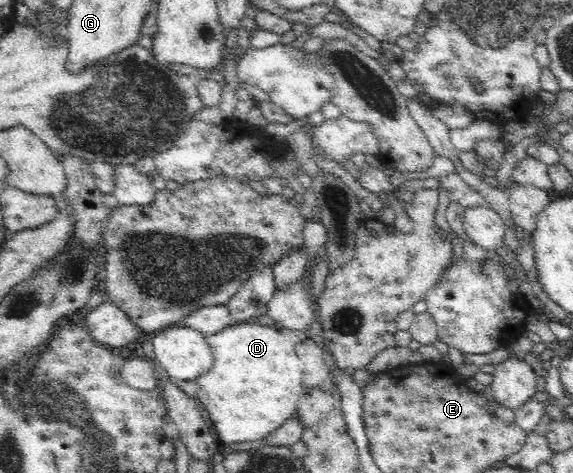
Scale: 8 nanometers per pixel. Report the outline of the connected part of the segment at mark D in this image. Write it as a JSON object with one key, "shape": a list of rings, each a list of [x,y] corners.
{"shape":[[[258,322],[231,324],[212,336],[205,337],[213,356],[213,365],[196,380],[196,399],[210,415],[222,447],[232,443],[266,439],[282,424],[294,418],[295,409],[304,390],[303,364],[295,351],[295,343],[285,332],[274,327],[264,327]]]}

